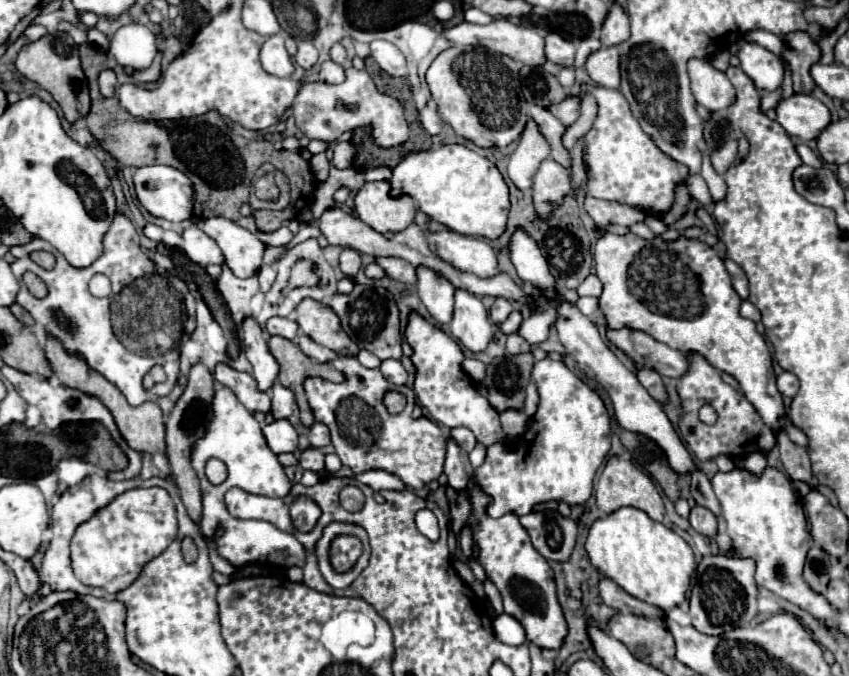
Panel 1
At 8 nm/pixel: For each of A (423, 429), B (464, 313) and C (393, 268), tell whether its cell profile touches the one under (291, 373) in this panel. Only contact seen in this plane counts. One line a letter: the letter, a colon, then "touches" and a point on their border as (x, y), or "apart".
A: touches (323, 378)
B: apart
C: apart

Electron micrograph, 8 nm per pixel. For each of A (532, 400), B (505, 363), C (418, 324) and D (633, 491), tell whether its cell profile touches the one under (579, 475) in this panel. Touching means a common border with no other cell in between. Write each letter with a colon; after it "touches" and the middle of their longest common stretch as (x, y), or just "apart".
A: touches (538, 395)
B: touches (531, 370)
C: touches (495, 443)
D: touches (596, 476)

